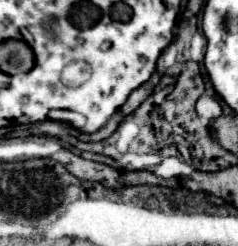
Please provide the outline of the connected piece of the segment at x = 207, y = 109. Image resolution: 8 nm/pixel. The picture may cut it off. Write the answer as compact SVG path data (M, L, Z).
M204 94L204 96L200 96L198 102L196 102L196 112L198 112L200 118L214 120L214 118L218 118L218 116L222 114L222 108L220 108L220 104L218 104L216 98Z

